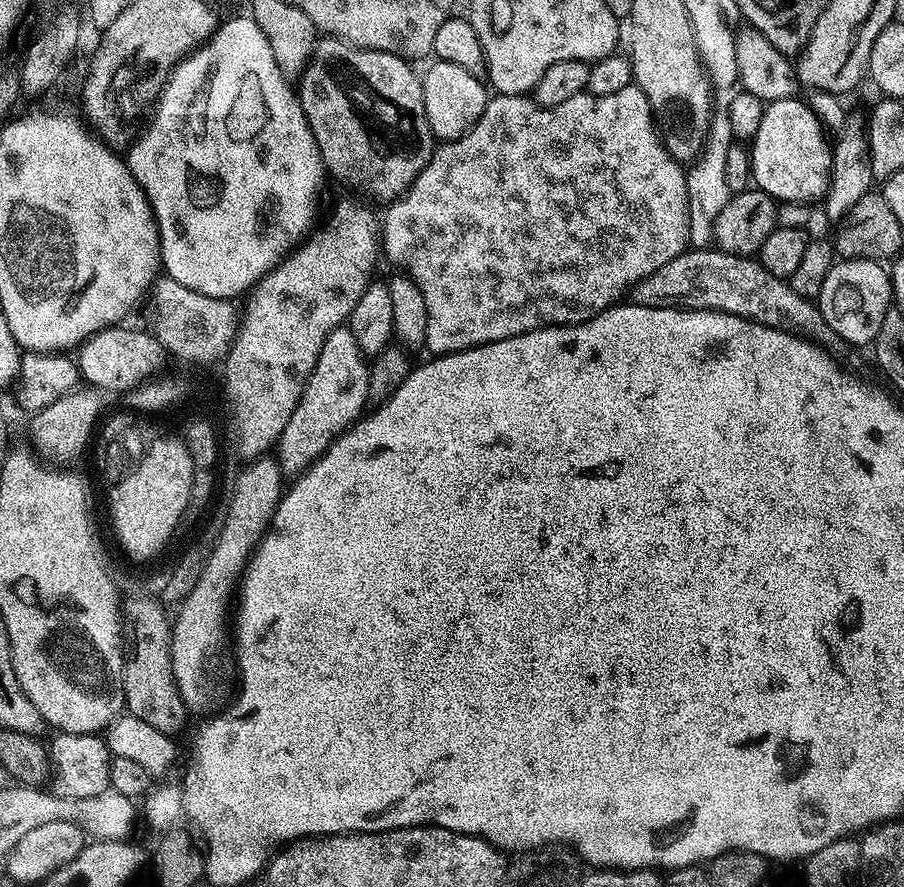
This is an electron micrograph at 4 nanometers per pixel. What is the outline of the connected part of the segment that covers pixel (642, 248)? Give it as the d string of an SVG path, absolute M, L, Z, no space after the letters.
M635 83L615 94L581 94L553 108L542 108L527 95L493 95L476 125L465 136L441 143L433 151L430 162L407 192L387 205L385 212L388 213L382 216L378 228L383 255L385 252L389 262L397 264L400 267L397 269L403 270L418 286L418 290L422 290L422 298L426 298L428 337L424 348L432 351L433 357L449 356L452 352L470 350L502 338L514 338L535 328L581 324L613 307L623 297L620 295L623 292L625 295L637 281L666 266L670 258L678 258L678 254L689 251L688 239L692 236L694 222L688 209L685 173L681 161L674 159L665 148L661 133L654 123L650 102Z

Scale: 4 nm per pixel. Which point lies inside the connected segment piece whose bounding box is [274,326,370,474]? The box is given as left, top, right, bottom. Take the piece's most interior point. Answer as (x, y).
(335, 393)

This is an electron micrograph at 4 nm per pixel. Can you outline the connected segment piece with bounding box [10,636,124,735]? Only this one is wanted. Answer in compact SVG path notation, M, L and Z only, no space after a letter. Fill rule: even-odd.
M10 636L11 661L14 674L18 677L23 692L30 698L45 723L59 733L86 733L95 735L105 731L123 713L124 691L116 688L116 696L108 696L108 692L96 692L96 688L84 688L80 680L72 680L68 672L64 672L64 664L44 648L44 644L36 644L32 636L28 640L20 640L20 636Z

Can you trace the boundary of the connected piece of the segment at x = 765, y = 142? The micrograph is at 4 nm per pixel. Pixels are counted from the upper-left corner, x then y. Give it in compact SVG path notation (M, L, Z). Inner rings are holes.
M800 98L774 101L765 107L762 126L750 142L751 179L755 187L777 202L798 200L801 202L819 201L828 190L828 179L832 173L832 144L824 137L826 128L811 103L803 104Z

